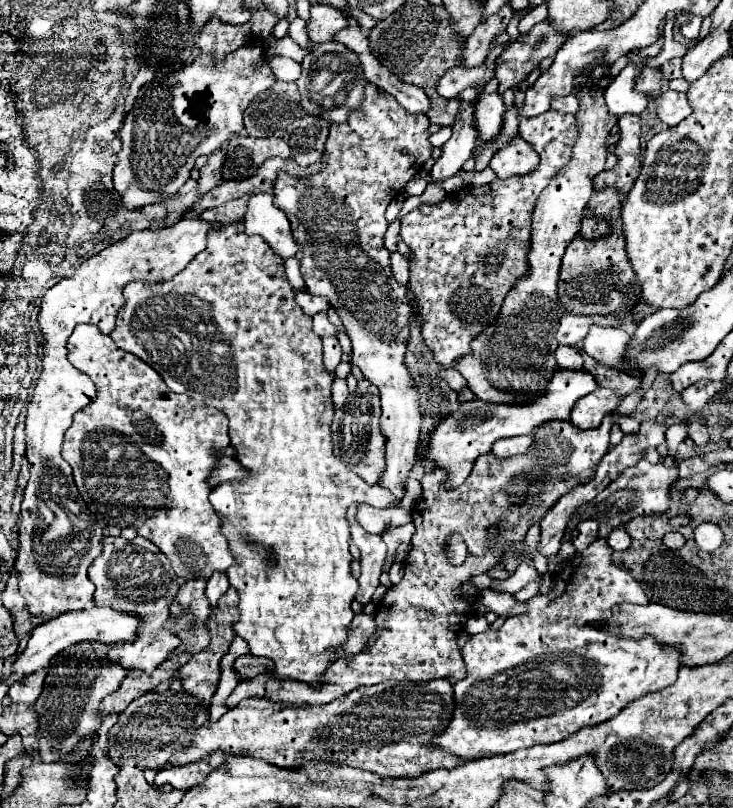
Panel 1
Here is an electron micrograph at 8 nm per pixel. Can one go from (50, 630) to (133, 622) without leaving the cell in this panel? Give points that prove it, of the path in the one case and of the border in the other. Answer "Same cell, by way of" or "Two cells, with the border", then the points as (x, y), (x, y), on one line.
Same cell, by way of (92, 621)

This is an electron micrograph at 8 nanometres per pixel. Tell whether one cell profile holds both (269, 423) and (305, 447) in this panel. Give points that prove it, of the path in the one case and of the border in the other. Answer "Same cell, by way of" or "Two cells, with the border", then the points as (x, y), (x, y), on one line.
Same cell, by way of (267, 435), (279, 451), (295, 452)

